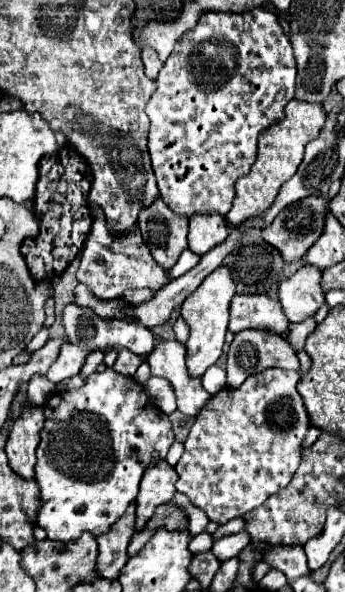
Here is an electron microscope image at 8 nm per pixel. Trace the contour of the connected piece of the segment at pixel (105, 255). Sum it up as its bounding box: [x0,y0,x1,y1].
[77,210,169,300]

